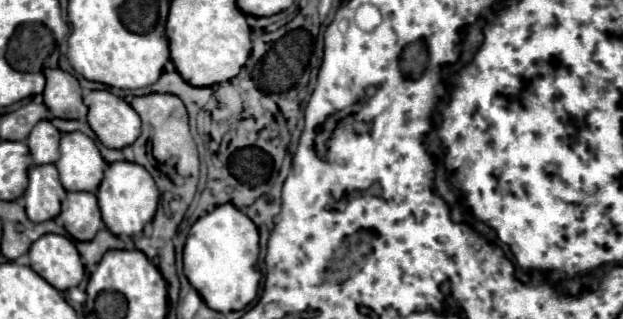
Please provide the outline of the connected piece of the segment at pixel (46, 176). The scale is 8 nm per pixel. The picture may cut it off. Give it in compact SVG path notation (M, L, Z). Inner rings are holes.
M54 164L32 166L28 170L30 184L24 192L26 214L32 222L44 222L60 214L60 202L66 190L60 184L58 170Z

